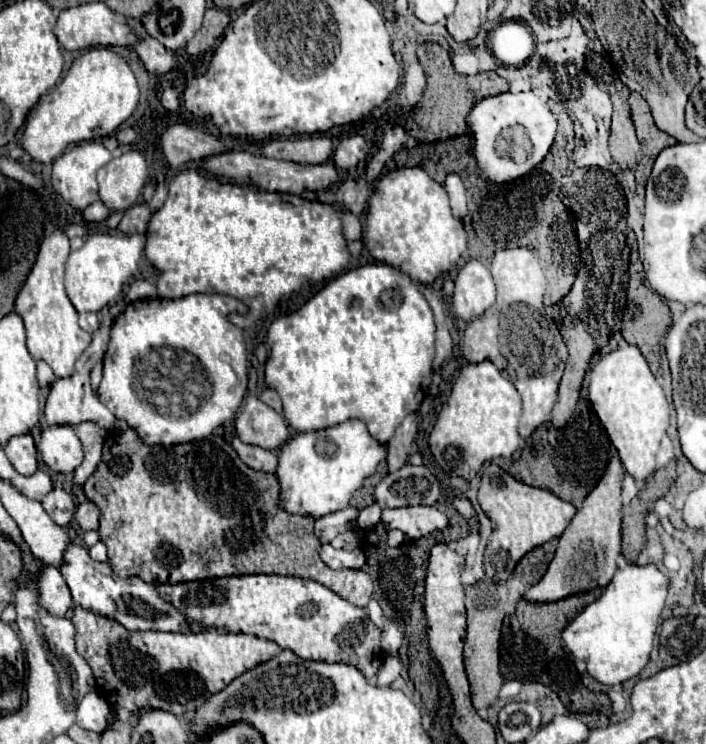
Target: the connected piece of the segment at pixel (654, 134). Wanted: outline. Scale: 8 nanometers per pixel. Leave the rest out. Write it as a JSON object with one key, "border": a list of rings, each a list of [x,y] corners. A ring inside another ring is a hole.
{"border":[[[631,93],[629,105],[631,105],[631,117],[633,117],[633,123],[635,123],[635,129],[637,129],[637,137],[641,141],[641,149],[643,149],[643,155],[641,155],[641,159],[637,163],[635,177],[637,177],[637,183],[645,183],[649,179],[649,175],[651,175],[655,157],[665,147],[675,145],[677,141],[671,135],[657,129],[653,117],[651,117],[649,105],[639,93]]]}

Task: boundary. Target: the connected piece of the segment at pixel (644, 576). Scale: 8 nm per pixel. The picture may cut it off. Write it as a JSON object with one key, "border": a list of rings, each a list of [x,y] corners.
{"border":[[[629,563],[617,569],[603,595],[589,603],[563,631],[567,649],[587,663],[587,671],[603,685],[623,683],[647,665],[659,615],[665,605],[669,577],[657,565]]]}

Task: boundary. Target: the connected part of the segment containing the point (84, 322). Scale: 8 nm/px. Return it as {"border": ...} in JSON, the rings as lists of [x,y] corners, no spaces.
{"border":[[[81,313],[81,315],[79,315],[79,325],[81,325],[85,331],[93,333],[93,331],[99,327],[99,315],[97,315],[97,313]]]}

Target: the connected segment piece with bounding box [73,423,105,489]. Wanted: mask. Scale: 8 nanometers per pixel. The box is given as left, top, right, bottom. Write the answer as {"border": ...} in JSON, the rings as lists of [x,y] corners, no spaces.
{"border":[[[81,423],[81,425],[75,427],[75,433],[77,433],[77,437],[79,437],[81,443],[83,443],[85,459],[83,459],[83,463],[75,469],[73,487],[83,489],[87,477],[95,471],[95,467],[97,467],[97,463],[99,463],[99,459],[101,459],[101,447],[103,447],[105,431],[103,431],[97,423]]]}

